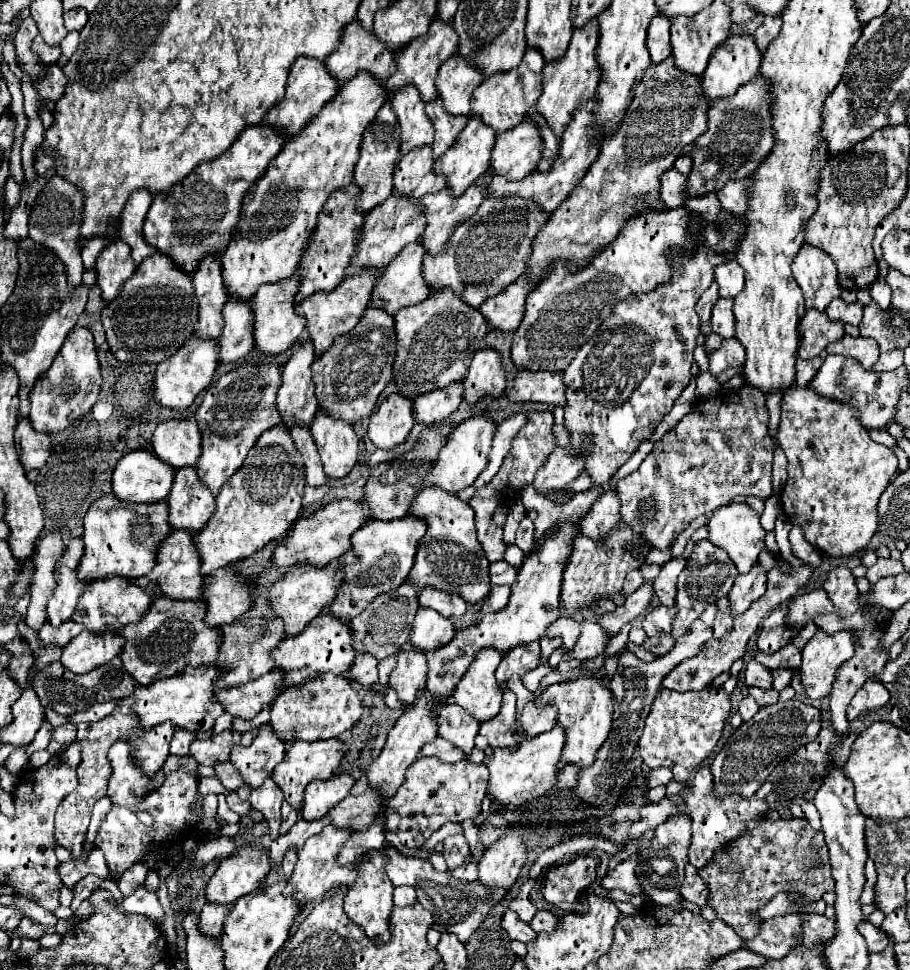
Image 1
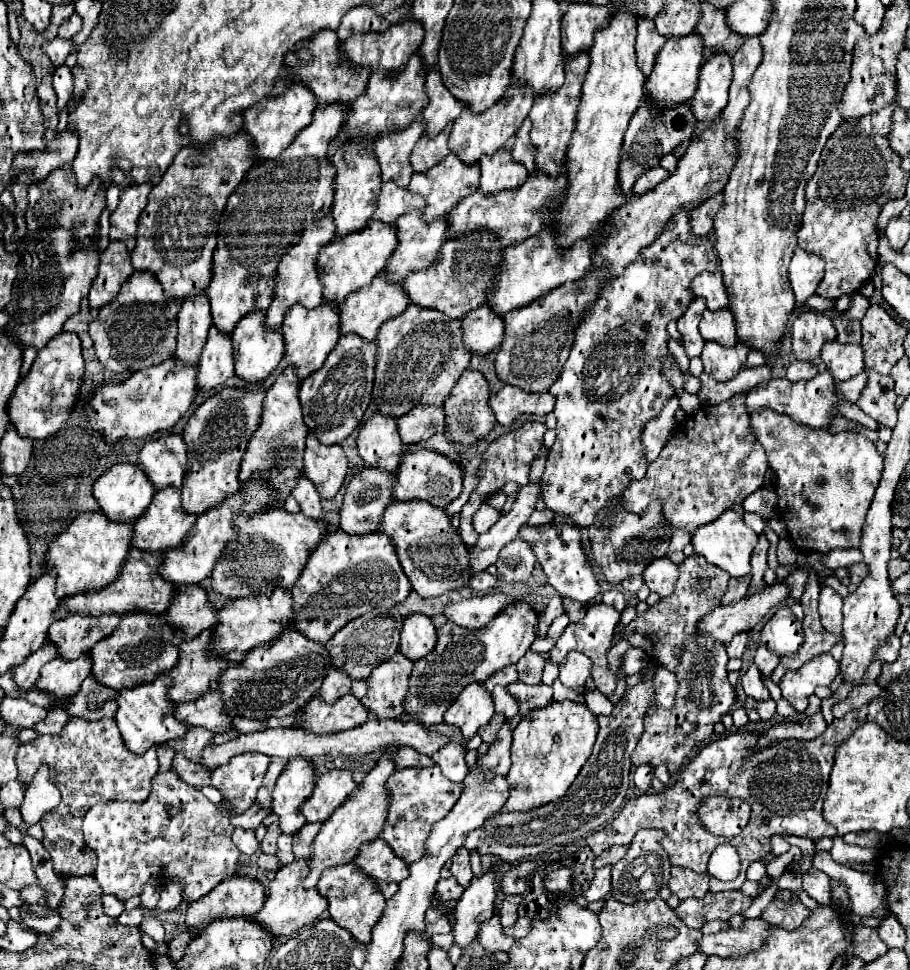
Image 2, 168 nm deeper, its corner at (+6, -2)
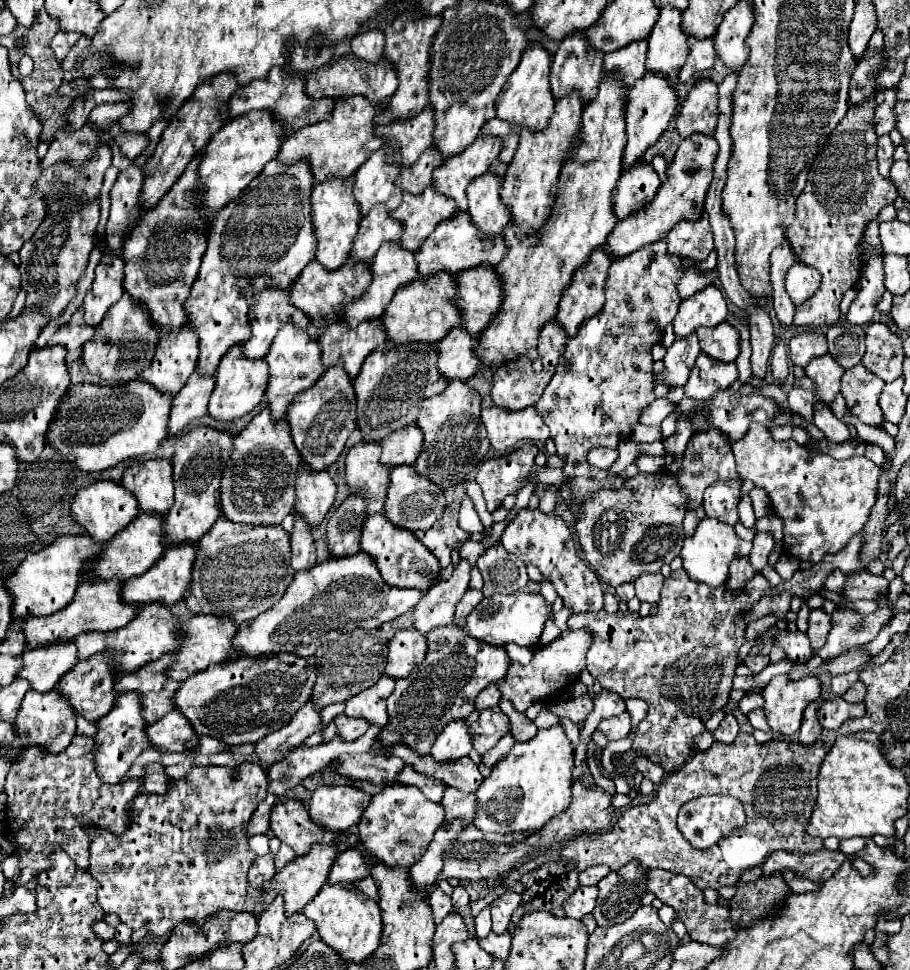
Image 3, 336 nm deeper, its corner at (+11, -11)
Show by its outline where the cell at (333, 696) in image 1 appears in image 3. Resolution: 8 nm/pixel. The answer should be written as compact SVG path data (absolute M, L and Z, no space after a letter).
M347 715L335 717L335 725L337 725L337 733L345 741L355 741L369 729L369 723L365 719L351 719Z

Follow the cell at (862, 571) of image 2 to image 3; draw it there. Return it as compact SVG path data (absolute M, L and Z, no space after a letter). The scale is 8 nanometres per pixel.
M835 569L835 571L831 571L831 575L825 579L825 583L823 583L823 589L827 589L827 591L833 591L833 593L841 593L843 591L843 583L845 583L845 573L841 573L839 569Z

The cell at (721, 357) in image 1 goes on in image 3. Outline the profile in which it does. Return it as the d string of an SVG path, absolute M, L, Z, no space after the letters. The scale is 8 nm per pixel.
M699 355L685 385L685 395L691 399L709 399L715 391L729 389L739 373L735 363L719 363L709 355Z

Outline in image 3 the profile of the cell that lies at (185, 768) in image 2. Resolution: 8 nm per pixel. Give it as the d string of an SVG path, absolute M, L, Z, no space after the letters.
M149 763L145 767L145 775L143 775L143 787L139 789L139 793L165 793L167 791L167 775L163 773L163 767L159 763Z

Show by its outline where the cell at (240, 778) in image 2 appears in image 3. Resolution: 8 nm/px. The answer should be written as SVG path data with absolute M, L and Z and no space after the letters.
M245 763L241 765L239 773L233 775L227 767L219 767L219 765L193 765L181 779L171 779L171 787L167 787L165 795L137 795L131 801L131 825L123 835L113 835L113 833L99 833L91 831L91 837L95 837L93 845L91 845L91 865L89 865L89 873L97 879L99 889L97 889L97 903L103 907L105 913L117 913L119 919L129 925L131 929L139 929L139 927L147 927L153 939L163 939L171 933L171 929L177 923L189 921L197 927L203 927L203 923L207 921L207 917L211 917L217 911L243 911L243 903L245 903L245 895L247 895L247 873L251 863L255 863L257 855L249 849L249 835L247 835L247 823L255 811L255 807L259 805L259 801L263 801L267 797L267 775L261 771L261 767L257 763Z

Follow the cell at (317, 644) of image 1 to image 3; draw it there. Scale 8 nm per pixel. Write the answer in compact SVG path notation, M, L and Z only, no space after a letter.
M291 653L263 655L257 659L225 661L191 675L173 695L173 705L195 727L197 737L215 737L227 745L257 743L263 735L287 725L295 711L311 699L315 685L315 659Z

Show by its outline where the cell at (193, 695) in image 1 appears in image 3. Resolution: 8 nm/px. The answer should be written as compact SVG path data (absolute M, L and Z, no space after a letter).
M123 693L115 699L115 707L97 723L97 735L93 745L95 755L95 771L103 783L119 783L119 779L127 773L133 761L149 747L145 735L145 723L141 719L141 701L137 693Z

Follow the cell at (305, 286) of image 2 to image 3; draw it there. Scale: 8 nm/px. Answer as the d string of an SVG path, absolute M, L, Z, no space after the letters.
M267 289L255 295L251 301L251 339L243 345L243 355L249 359L263 359L273 343L279 327L283 323L291 323L297 329L305 331L309 327L309 319L303 311L289 303L289 291Z

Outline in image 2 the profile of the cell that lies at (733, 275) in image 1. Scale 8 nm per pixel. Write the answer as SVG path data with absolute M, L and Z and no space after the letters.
M720 270L698 274L692 280L690 288L692 288L694 296L706 298L706 304L708 304L710 310L720 310L720 308L728 306L728 292L726 292L726 286L724 286Z

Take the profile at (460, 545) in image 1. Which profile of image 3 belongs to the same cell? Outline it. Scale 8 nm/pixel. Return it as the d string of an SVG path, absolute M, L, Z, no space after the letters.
M383 513L371 515L363 523L361 551L367 553L375 561L379 573L383 575L383 581L391 587L419 589L419 591L427 593L429 583L433 579L437 579L437 575L439 575L439 561L435 559L435 555L431 555L431 551L427 551L427 547L423 547L411 531L397 529L395 525L391 525Z

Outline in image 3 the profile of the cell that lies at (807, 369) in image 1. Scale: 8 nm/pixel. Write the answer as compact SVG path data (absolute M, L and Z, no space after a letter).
M791 387L789 389L789 409L797 413L799 417L807 419L809 423L813 421L813 393L805 391L801 387Z

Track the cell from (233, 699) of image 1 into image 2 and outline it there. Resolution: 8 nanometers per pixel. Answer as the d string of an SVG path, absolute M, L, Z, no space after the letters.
M208 692L204 694L204 698L178 704L176 716L190 726L204 726L210 732L218 732L218 734L230 730L234 720L228 718L228 714L224 714L224 700L220 698L220 692Z

